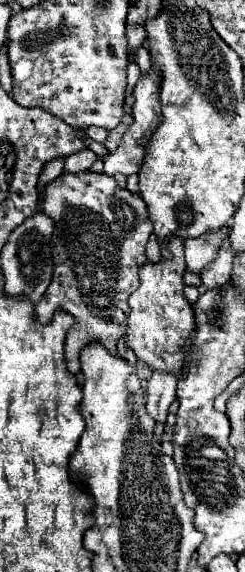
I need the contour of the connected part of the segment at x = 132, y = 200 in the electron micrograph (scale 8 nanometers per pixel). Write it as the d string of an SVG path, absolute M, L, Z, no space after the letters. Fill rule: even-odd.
M78 172L78 174L62 174L52 180L44 190L44 214L48 214L56 226L52 234L52 262L54 262L54 278L52 286L46 290L44 298L36 304L34 318L38 318L40 306L54 306L60 308L76 318L76 324L66 332L66 360L68 370L72 374L80 372L80 350L88 342L102 342L112 354L116 354L116 342L120 336L126 334L126 318L130 314L128 296L138 288L140 278L138 270L144 264L144 248L152 234L152 224L148 222L148 212L144 200L138 194L122 190L112 176L106 174L92 174L92 172Z

